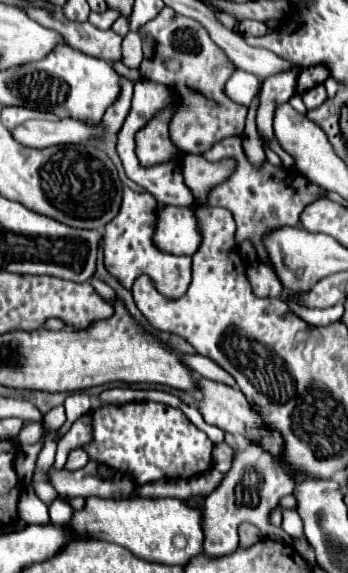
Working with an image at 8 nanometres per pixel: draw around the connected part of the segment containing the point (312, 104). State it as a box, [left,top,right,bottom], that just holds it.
[302,84,326,110]

